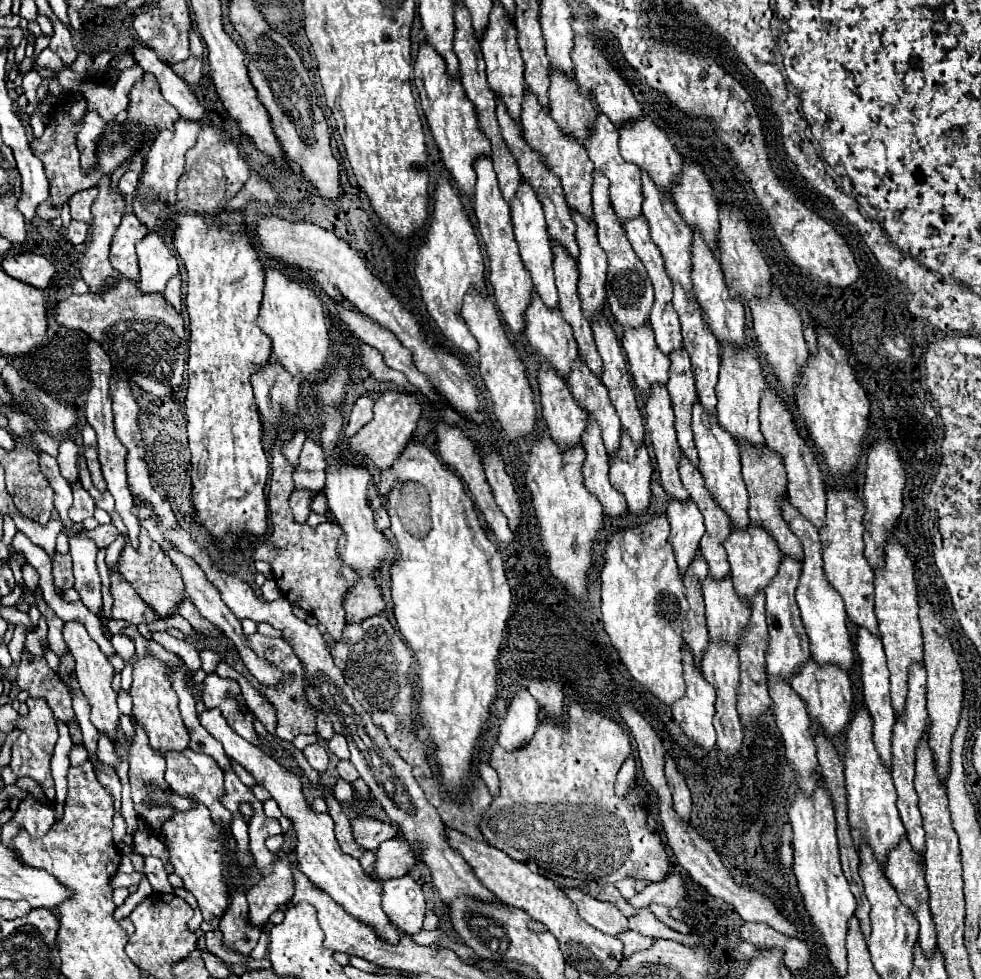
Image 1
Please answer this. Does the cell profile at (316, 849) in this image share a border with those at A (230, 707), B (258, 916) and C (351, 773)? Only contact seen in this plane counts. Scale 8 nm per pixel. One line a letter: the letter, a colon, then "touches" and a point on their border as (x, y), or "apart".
A: touches (231, 726)
B: touches (295, 857)
C: apart

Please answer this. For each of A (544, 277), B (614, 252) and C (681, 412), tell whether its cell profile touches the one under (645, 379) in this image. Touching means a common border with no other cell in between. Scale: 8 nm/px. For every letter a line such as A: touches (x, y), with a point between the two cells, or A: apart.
A: apart
B: touches (637, 327)
C: touches (668, 370)

